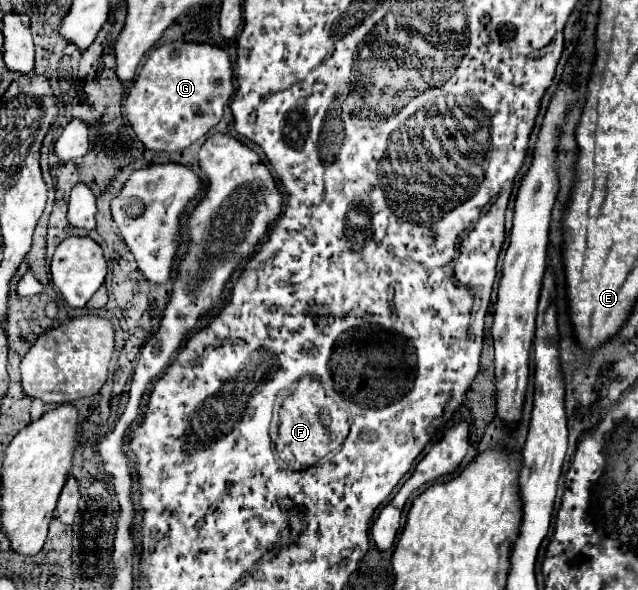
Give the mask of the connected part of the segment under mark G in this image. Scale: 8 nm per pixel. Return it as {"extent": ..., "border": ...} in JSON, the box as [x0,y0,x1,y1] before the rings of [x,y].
{"extent":[126,40,234,152],"border":[[[176,40],[154,48],[126,96],[126,118],[148,150],[178,152],[214,128],[234,94],[230,54],[212,44]]]}

